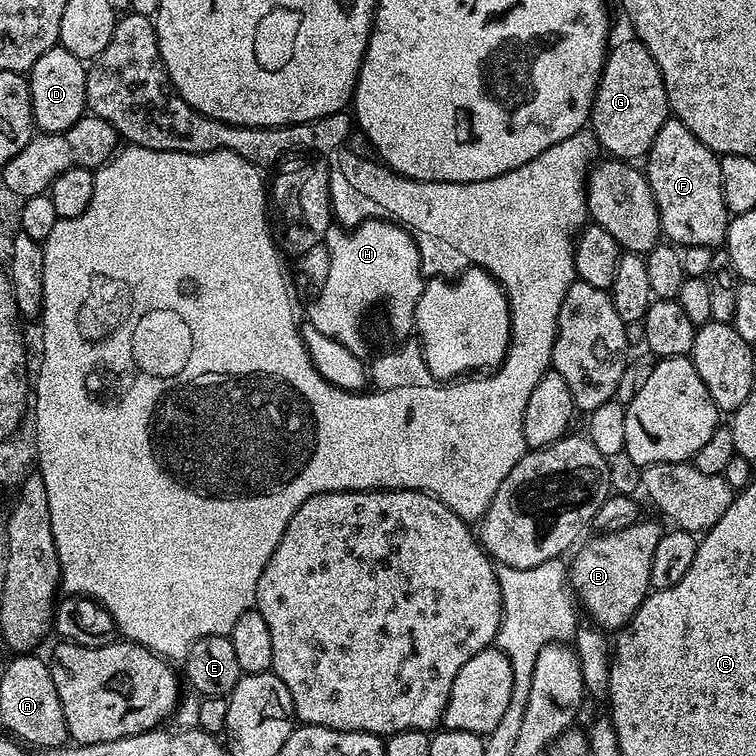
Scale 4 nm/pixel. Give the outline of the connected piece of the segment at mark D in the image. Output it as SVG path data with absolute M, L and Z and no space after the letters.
M62 47L51 48L34 62L26 79L32 99L32 123L41 133L61 132L86 115L86 78L88 69L85 61L79 60L70 50Z

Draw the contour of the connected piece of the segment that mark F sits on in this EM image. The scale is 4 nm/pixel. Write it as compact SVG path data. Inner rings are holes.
M670 118L652 140L647 164L648 185L658 206L661 233L684 248L706 246L715 249L723 245L730 213L722 194L720 156L698 142L682 121Z

